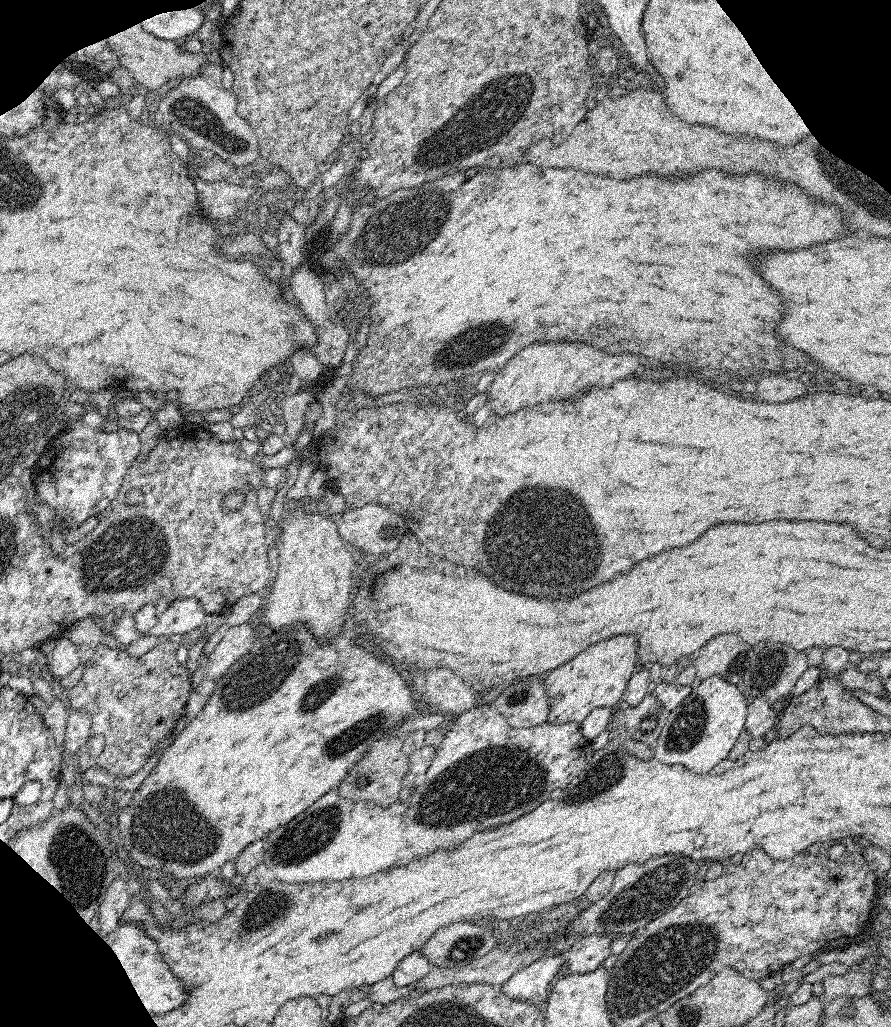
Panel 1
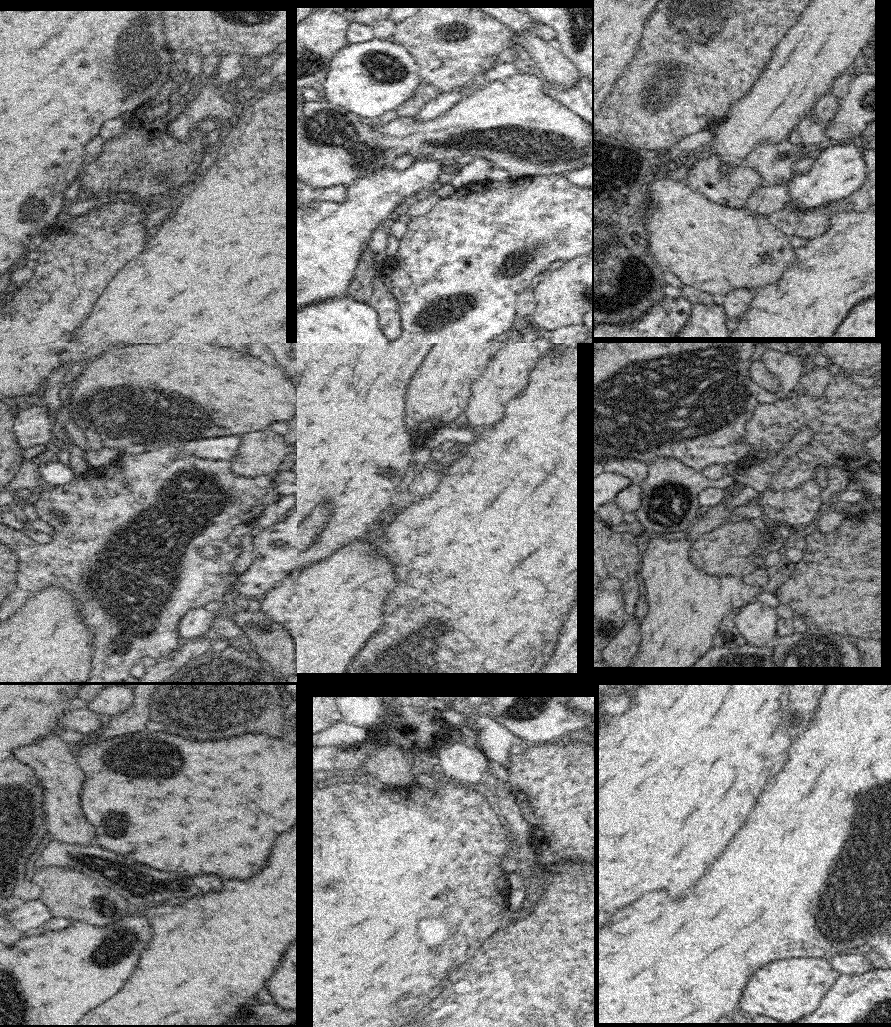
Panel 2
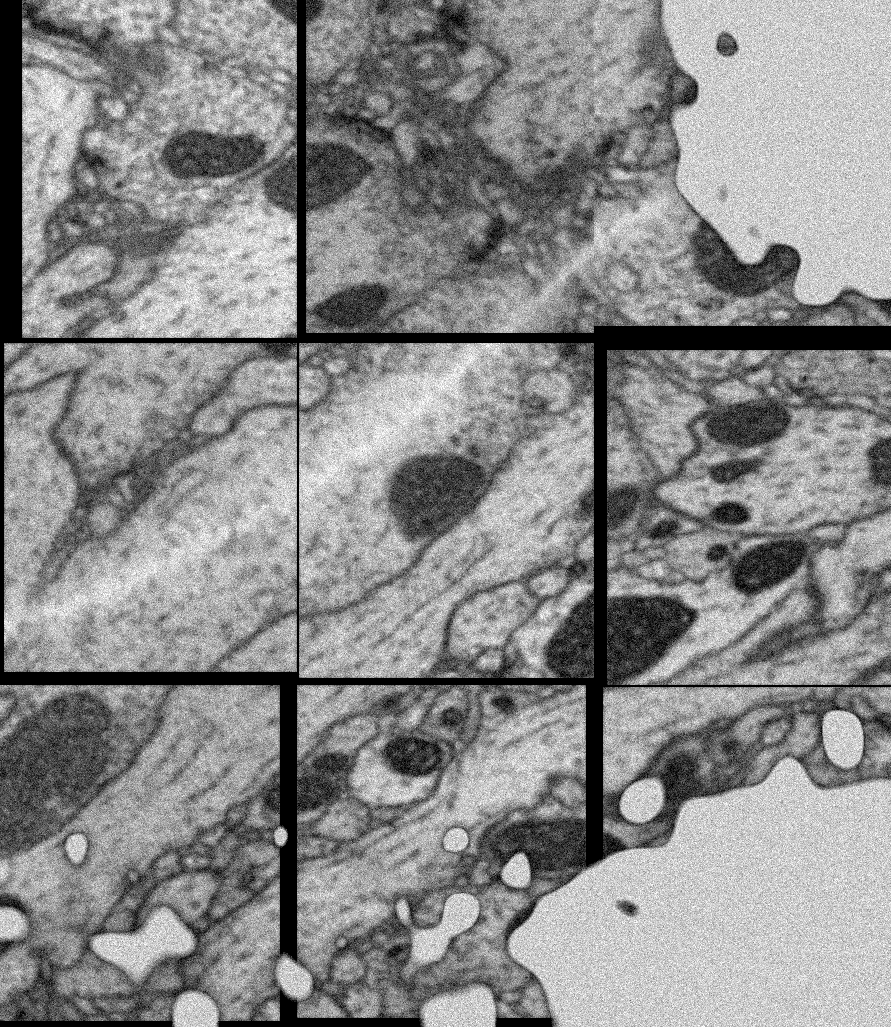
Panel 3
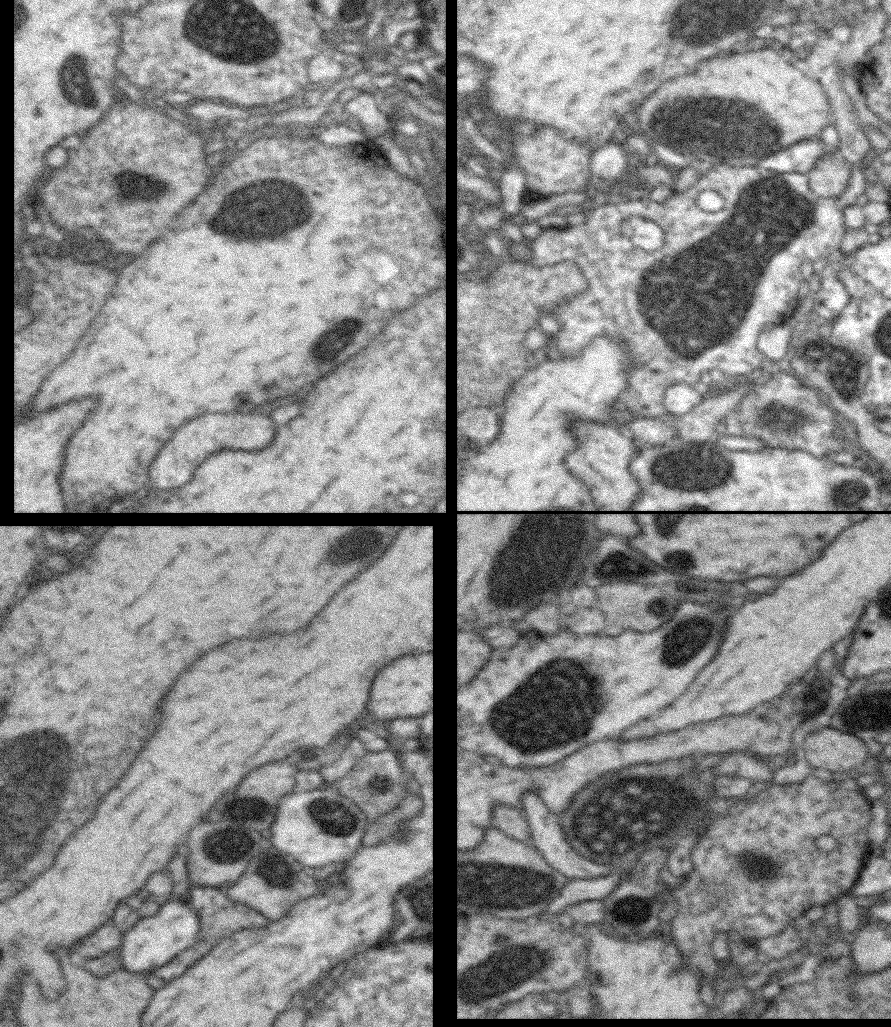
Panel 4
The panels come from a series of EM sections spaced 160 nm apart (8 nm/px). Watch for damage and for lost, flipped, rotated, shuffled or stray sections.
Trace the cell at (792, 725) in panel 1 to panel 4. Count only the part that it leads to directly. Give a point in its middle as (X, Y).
(220, 918)

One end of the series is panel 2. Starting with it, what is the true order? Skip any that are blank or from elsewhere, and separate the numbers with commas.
2, 4, 3, 1

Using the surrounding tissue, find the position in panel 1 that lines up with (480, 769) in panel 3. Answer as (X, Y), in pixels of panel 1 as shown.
(652, 793)

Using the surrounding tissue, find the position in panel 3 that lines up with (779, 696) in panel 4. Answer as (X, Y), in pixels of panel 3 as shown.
(839, 636)

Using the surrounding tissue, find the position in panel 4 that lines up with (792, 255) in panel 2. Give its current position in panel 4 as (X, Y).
(143, 995)

